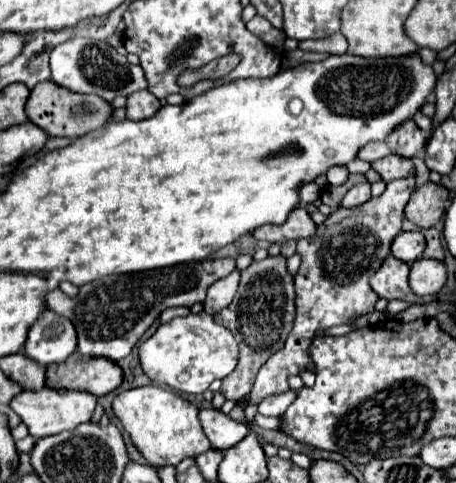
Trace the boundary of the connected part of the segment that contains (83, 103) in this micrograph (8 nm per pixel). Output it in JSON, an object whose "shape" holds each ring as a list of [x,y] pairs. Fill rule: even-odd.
{"shape":[[[44,81],[32,89],[30,99],[26,103],[26,113],[28,113],[30,121],[36,123],[38,127],[42,127],[50,137],[76,139],[76,137],[82,137],[82,135],[106,125],[112,119],[114,107],[106,99],[100,99],[98,95],[74,93],[74,91],[68,91],[60,85],[56,85],[54,81]]]}

